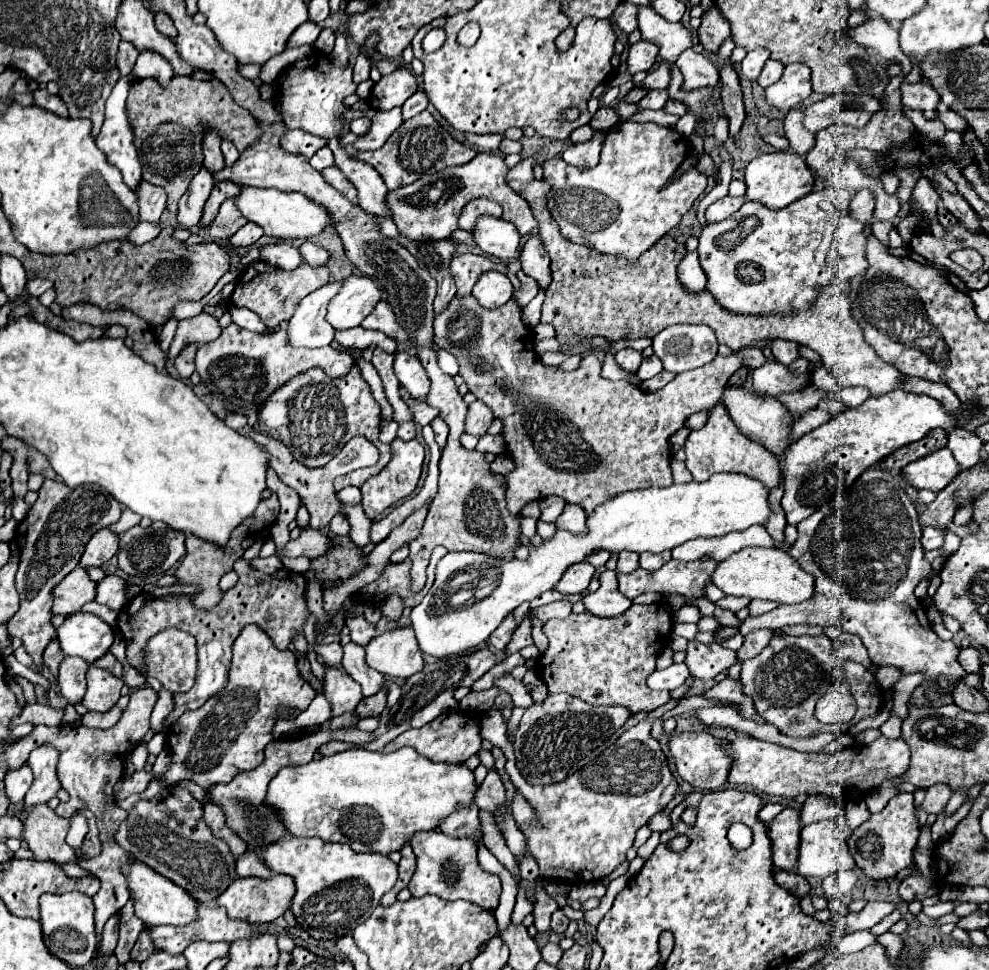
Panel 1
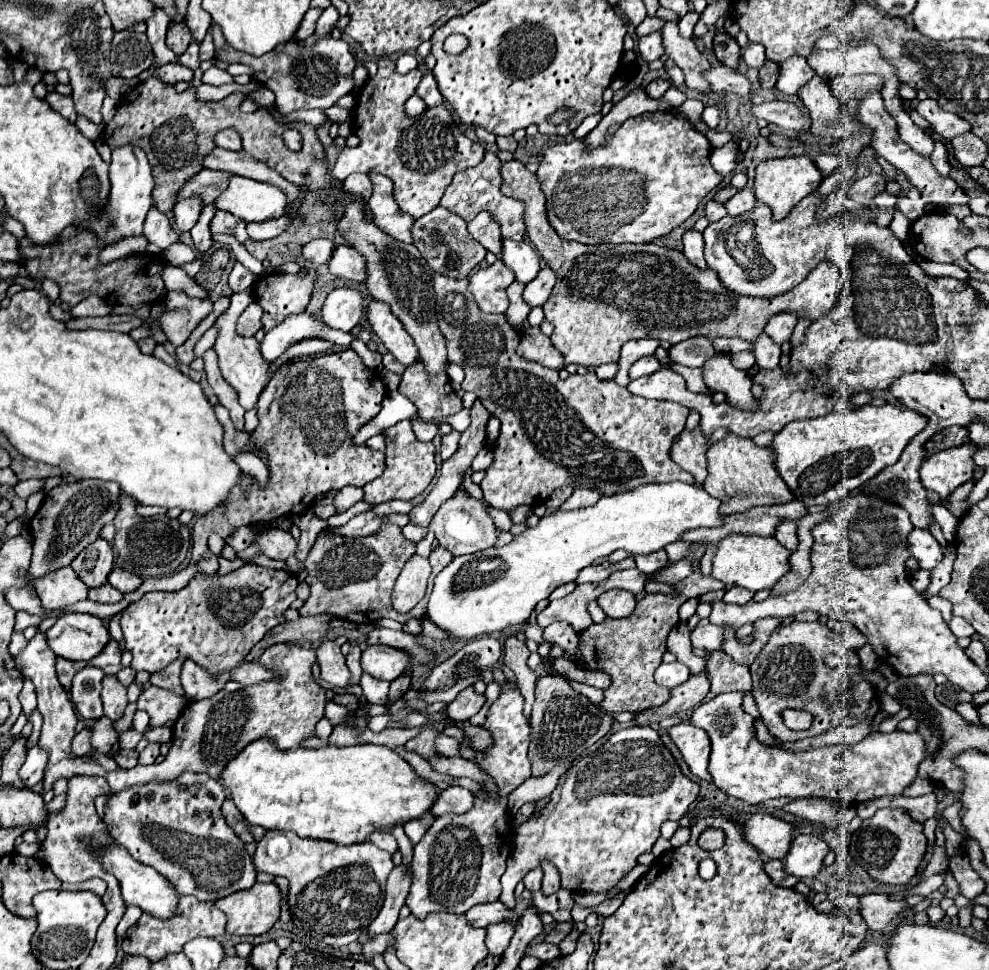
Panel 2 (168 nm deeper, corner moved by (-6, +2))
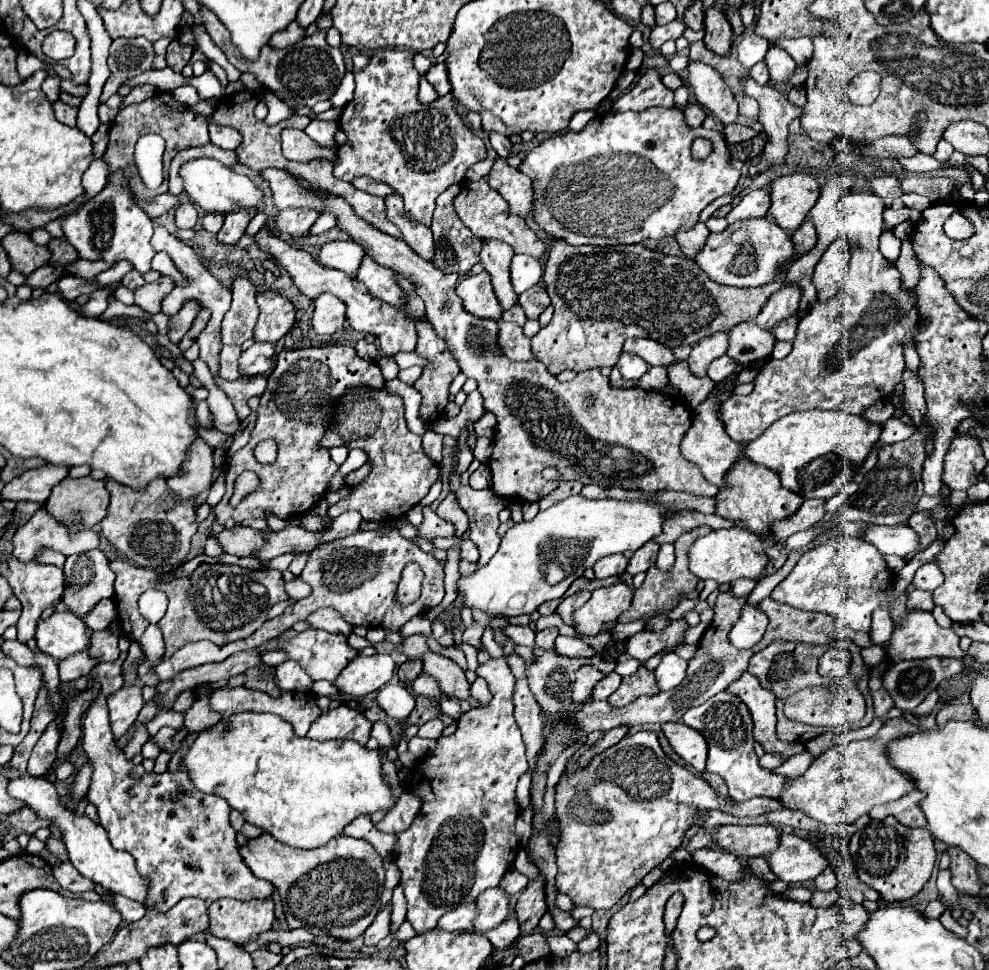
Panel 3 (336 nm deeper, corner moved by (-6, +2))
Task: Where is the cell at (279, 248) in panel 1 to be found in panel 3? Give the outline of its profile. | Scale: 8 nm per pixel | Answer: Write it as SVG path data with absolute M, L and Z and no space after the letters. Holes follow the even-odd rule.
M354 240L328 242L320 248L320 254L318 254L320 264L342 270L346 274L354 274L360 266L362 258L364 258L364 250Z

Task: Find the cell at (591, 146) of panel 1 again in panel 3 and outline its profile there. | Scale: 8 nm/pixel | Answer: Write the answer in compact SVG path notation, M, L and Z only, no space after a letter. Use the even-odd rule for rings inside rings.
M648 70L646 74L642 74L630 92L612 102L612 110L616 112L640 112L652 106L674 108L674 92L660 82L660 74L656 70Z

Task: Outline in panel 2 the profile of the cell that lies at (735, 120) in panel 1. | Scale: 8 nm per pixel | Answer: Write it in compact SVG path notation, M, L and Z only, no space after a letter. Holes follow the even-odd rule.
M718 30L716 36L714 36L714 54L722 64L726 64L730 68L736 68L738 58L740 58L740 46L724 30ZM726 58L728 58L728 62L726 62Z

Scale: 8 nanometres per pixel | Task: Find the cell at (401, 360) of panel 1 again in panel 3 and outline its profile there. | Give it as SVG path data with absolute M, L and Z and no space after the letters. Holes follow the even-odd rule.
M262 228L258 232L258 246L260 250L264 252L270 252L274 256L274 260L278 264L284 266L284 270L292 276L294 284L300 288L300 292L304 292L308 298L316 298L320 292L330 292L334 296L338 296L346 306L348 306L348 322L354 330L358 332L364 332L364 334L374 334L380 342L380 348L384 354L388 356L394 356L396 352L412 352L414 346L416 346L416 328L414 328L414 322L408 320L400 308L396 306L390 306L386 304L384 300L378 300L374 298L368 288L358 282L354 276L348 276L340 270L334 270L334 268L326 268L326 266L320 266L306 250L298 250L298 248L292 248L288 242L284 242L278 234Z

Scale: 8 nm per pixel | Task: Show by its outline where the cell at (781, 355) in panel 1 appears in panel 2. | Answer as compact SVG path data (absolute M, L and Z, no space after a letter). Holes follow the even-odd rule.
M792 312L774 314L774 316L768 320L764 332L766 332L776 344L782 344L782 342L790 340L792 330L794 330L794 326L796 326L796 320L798 320L798 318L796 318L796 314L792 314Z

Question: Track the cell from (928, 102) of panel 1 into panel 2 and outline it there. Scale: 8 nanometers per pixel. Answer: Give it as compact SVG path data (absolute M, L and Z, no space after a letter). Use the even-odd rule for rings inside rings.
M924 100L918 104L918 112L932 124L932 128L946 140L952 140L960 134L966 134L972 130L970 122L966 122L964 118L952 114L952 112L944 112L936 106L936 102L932 100Z

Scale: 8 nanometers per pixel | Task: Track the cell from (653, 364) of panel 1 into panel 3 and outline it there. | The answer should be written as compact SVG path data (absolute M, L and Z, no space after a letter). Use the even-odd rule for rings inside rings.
M628 352L620 354L618 366L626 380L638 380L648 370L648 364L642 358L636 358L634 354L628 354Z

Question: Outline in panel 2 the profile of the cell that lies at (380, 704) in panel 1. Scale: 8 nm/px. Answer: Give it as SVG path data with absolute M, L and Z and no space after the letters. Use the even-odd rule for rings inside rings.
M402 674L402 676L398 676L392 684L390 684L390 694L392 694L392 704L396 702L396 700L400 700L404 694L406 694L406 690L408 690L408 686L410 686L410 674Z

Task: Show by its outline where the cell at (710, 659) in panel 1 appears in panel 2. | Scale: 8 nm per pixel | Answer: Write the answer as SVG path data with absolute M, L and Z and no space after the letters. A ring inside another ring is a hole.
M722 652L710 654L708 672L710 672L710 682L712 682L708 698L714 698L722 692L742 692L742 694L746 694L746 692L752 690L750 670L746 666L740 666L740 664L732 662Z

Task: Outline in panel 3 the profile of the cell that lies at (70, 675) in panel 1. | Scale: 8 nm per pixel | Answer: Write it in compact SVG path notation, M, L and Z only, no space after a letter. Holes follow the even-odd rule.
M102 692L96 694L96 698L90 702L86 710L82 734L82 748L94 764L88 800L98 808L100 824L108 832L110 844L118 850L130 852L136 860L138 872L150 880L150 892L144 904L146 908L166 912L180 898L186 896L202 898L210 904L218 898L234 898L246 902L252 898L268 898L272 894L272 884L256 878L244 864L238 852L236 830L230 826L230 806L224 798L220 798L218 794L204 794L196 790L186 770L148 774L142 766L134 766L130 760L126 760L124 754L120 754L120 750L116 750L114 736L108 724L106 696Z

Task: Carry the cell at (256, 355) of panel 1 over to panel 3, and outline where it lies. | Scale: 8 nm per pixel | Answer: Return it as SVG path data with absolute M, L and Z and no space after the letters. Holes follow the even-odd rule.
M224 346L224 348L222 348L222 354L220 354L220 376L222 376L224 380L254 378L254 376L240 374L240 368L238 368L240 354L242 354L242 348L240 348L240 346Z

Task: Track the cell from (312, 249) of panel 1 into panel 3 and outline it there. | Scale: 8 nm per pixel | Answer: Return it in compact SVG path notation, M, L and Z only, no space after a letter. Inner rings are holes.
M364 256L364 262L360 264L360 270L354 274L376 298L392 304L392 306L400 306L402 304L402 290L394 280L394 272L372 262L372 258Z

